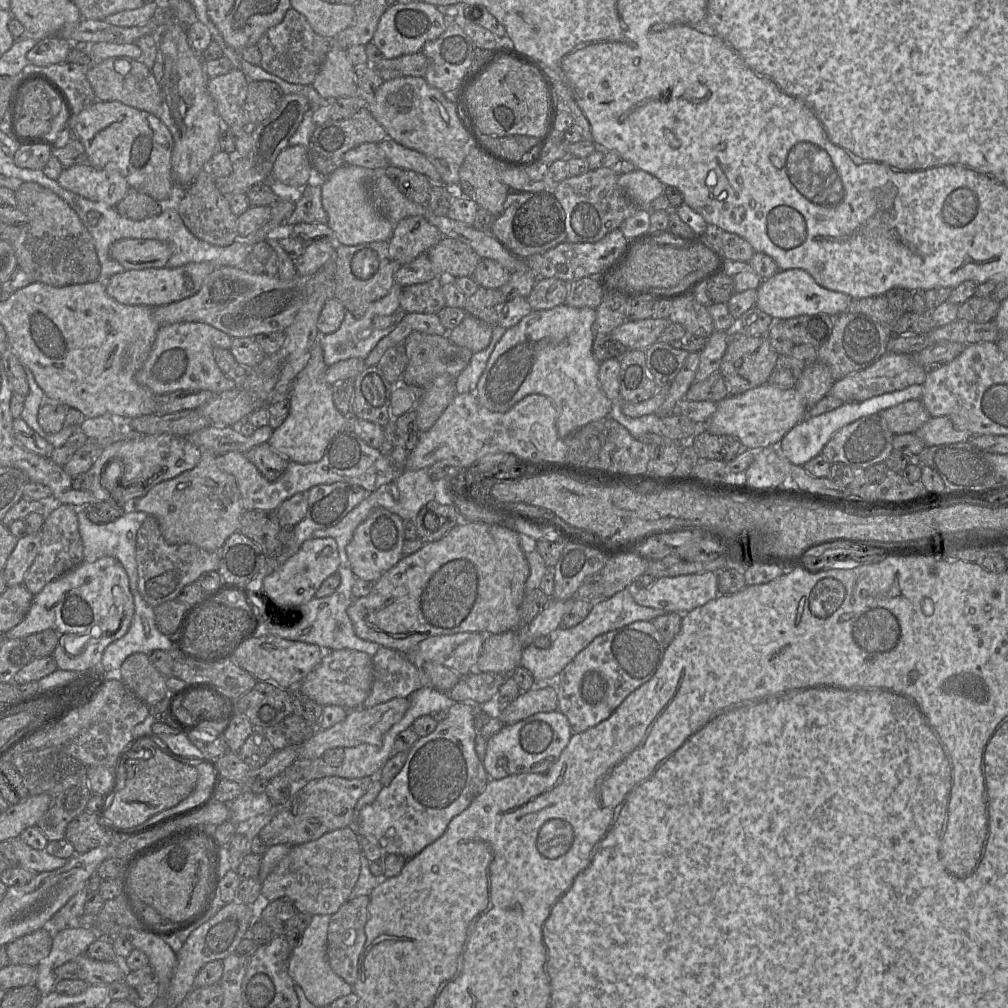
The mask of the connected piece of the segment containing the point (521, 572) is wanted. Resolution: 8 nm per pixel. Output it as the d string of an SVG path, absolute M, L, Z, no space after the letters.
M461 521L440 540L425 543L416 552L403 555L374 583L368 595L353 599L347 614L359 638L402 654L432 636L463 632L490 635L519 630L520 608L529 575L530 567L519 533L504 525Z

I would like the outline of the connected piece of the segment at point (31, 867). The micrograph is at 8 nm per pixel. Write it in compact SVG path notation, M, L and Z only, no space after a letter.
M20 837L13 838L10 841L18 860L18 866L25 870L41 873L61 868L67 863L66 859L52 856L45 849L33 849Z

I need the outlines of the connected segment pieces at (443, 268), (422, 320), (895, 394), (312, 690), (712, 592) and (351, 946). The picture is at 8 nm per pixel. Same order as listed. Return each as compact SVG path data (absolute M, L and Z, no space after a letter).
M442 237L426 253L437 275L447 279L471 277L481 260L469 245L449 237Z
M406 313L395 328L380 339L365 358L366 367L376 366L388 348L404 343L405 338L413 331L430 335L446 335L448 333L436 313Z
M914 384L900 390L884 393L882 395L863 400L861 402L847 402L832 411L818 416L805 417L784 435L778 446L793 465L803 466L812 458L821 454L822 449L830 440L831 436L845 425L864 416L880 413L905 401L920 400L923 395L923 389L923 385Z
M354 649L325 651L322 661L302 680L297 690L322 707L337 705L347 710L363 707L373 684L372 657Z
M704 572L655 579L648 588L633 588L633 598L641 606L686 615L718 596L718 573Z
M359 896L345 902L331 915L327 933L327 959L333 972L350 985L358 978L359 958L366 942L365 925L368 920L370 897Z

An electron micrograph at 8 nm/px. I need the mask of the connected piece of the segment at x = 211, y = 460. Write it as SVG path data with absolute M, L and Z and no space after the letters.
M206 449L200 450L201 458L196 467L155 485L129 507L156 518L169 544L193 544L208 551L219 551L233 533L240 531L241 516L245 511L235 478L218 467L216 454Z

